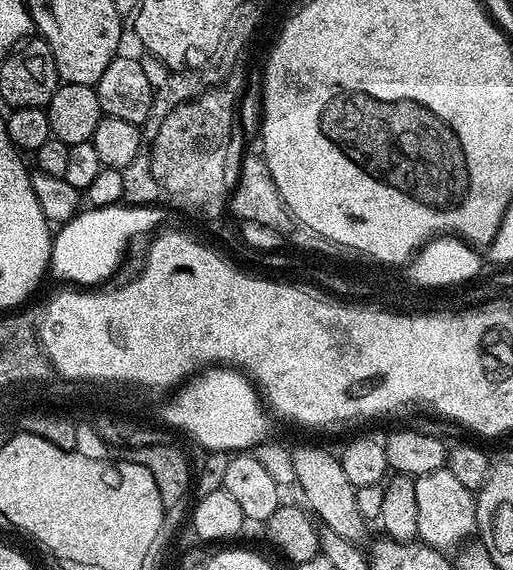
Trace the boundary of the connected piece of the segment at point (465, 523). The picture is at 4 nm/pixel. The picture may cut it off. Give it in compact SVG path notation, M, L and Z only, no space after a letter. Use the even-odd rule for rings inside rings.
M448 467L416 478L413 485L416 506L419 507L418 538L433 549L442 551L464 546L474 536L473 529L478 528L474 490L463 487L463 483L459 483L459 479L451 475Z

